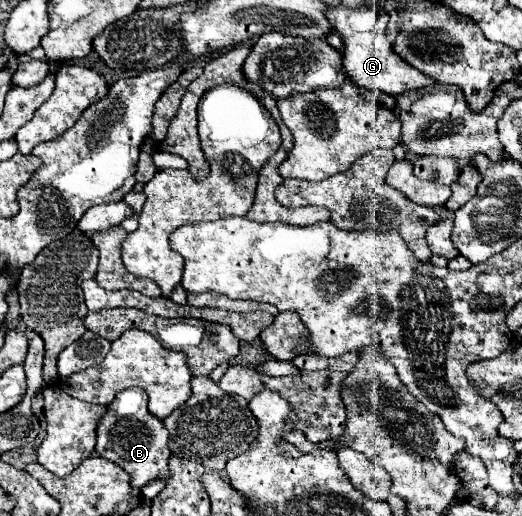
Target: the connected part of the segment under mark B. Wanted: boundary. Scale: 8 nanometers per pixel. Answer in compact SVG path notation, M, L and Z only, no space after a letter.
M138 388L116 394L112 404L108 406L106 416L98 422L98 430L96 430L98 432L96 452L102 458L124 468L130 474L134 488L142 488L146 482L156 478L170 478L168 432L164 424L148 412L146 404L148 404L148 398Z

